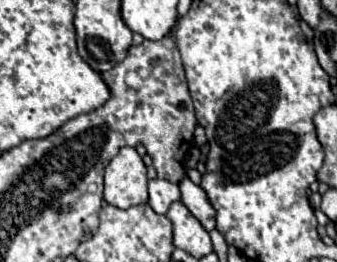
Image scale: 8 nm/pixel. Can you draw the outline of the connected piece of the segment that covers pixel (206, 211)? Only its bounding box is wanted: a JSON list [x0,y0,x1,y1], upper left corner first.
[179,176,215,230]

